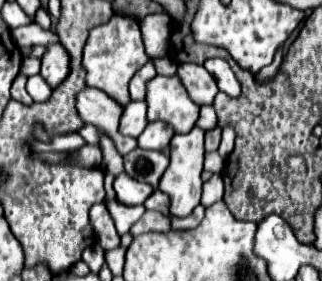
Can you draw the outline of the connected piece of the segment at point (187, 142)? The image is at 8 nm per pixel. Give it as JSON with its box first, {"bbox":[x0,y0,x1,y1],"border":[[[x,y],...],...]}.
{"bbox":[160,127,204,217],"border":[[[194,127],[186,135],[174,135],[170,141],[170,165],[160,179],[160,189],[170,197],[170,215],[188,217],[202,197],[202,163],[204,163],[204,131]]]}

